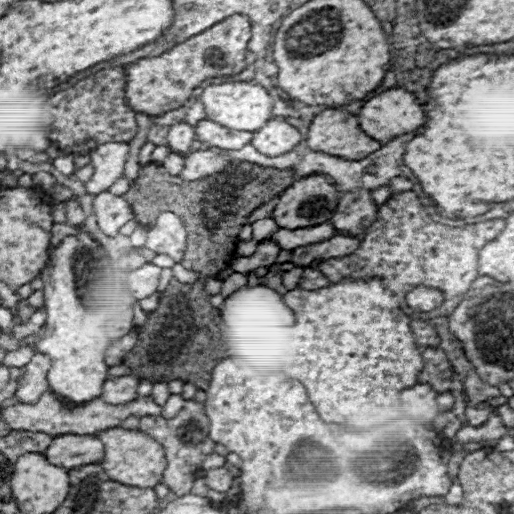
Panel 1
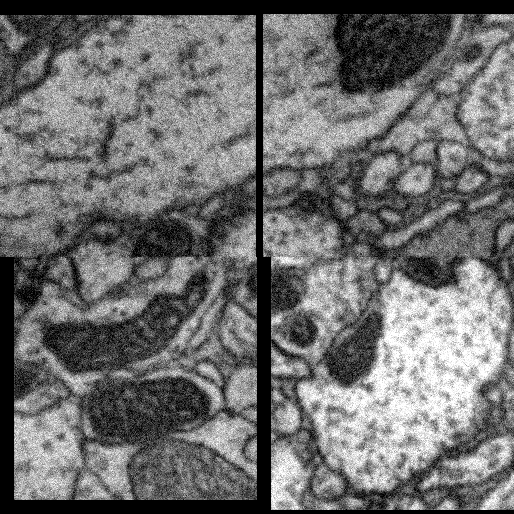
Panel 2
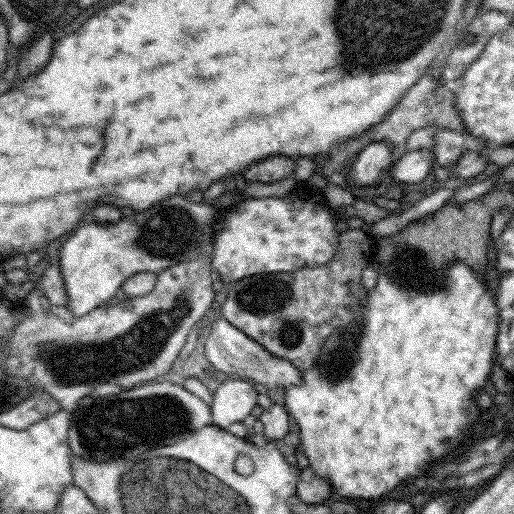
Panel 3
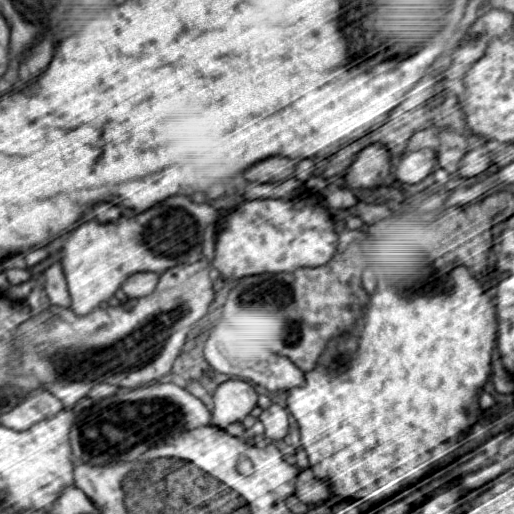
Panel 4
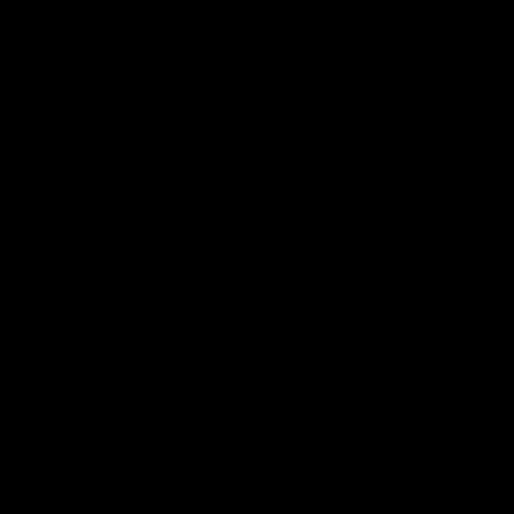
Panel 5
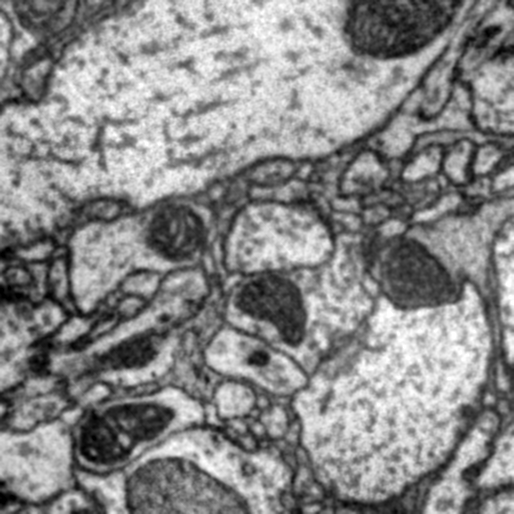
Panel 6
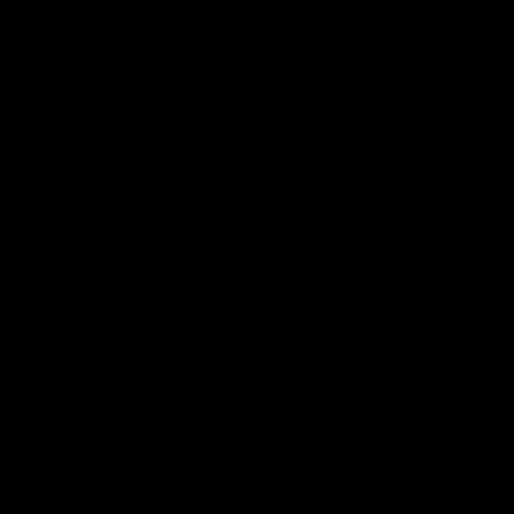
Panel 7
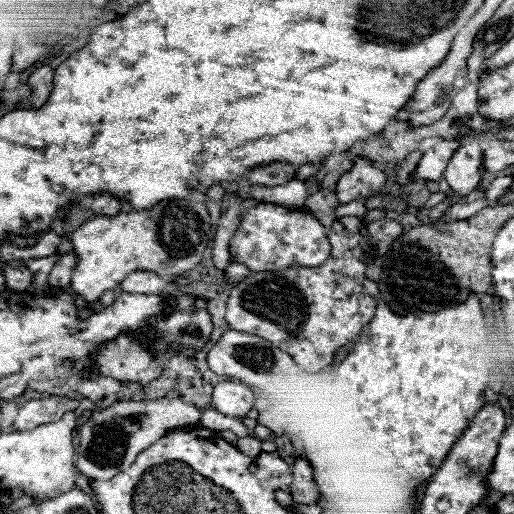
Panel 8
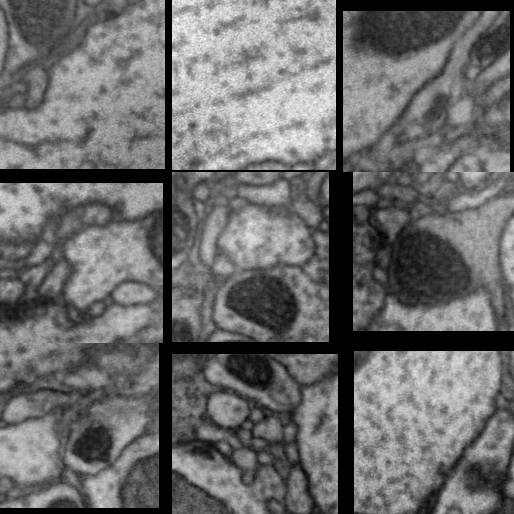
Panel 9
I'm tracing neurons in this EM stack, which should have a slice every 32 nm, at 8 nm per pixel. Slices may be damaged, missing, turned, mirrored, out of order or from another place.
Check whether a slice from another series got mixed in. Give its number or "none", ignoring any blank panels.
1

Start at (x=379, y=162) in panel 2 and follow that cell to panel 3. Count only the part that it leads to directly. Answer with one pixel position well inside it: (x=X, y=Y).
(x=370, y=169)

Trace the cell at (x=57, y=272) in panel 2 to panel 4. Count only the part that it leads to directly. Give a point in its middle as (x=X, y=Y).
(x=56, y=287)

